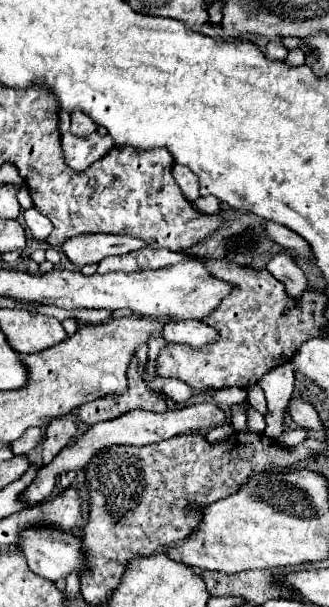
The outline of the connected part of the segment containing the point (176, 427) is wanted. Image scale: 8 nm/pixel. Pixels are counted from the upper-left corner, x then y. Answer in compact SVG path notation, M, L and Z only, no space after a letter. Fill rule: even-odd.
M204 401L204 403L196 403L196 405L190 405L190 407L182 407L182 409L170 409L166 413L138 411L136 409L136 411L124 413L122 417L116 417L116 419L110 419L110 421L104 421L104 423L96 423L84 433L84 437L80 437L70 447L64 447L54 457L52 463L44 465L40 469L40 473L36 475L32 485L26 491L22 491L20 501L24 505L36 505L36 503L46 501L50 497L50 493L54 489L54 483L56 483L56 477L60 473L78 471L80 467L86 467L90 463L90 459L106 447L112 447L112 445L150 445L150 443L160 443L162 439L170 439L174 435L182 435L182 433L190 433L190 431L208 431L216 425L222 425L226 417L228 417L226 411L220 409L216 403Z

